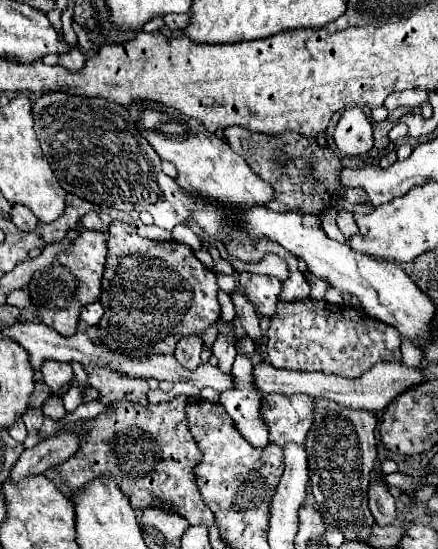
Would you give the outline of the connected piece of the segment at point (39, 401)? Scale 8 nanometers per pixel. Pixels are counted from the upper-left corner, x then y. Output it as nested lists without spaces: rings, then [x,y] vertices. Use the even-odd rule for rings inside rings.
[[[38,372],[34,374],[34,378],[36,378],[36,388],[34,388],[34,392],[32,392],[30,400],[28,400],[28,408],[40,408],[52,396],[50,388],[46,386],[46,382],[42,380],[42,376]]]

